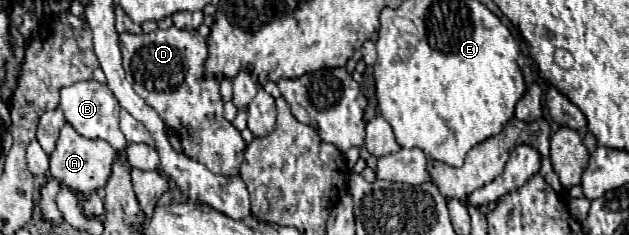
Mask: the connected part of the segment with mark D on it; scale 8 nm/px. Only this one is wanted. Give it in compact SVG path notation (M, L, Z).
M172 25L170 29L156 29L154 33L120 33L120 51L126 79L158 117L178 133L184 153L206 165L212 173L238 175L246 145L240 131L224 119L218 91L220 81L200 79L208 57L206 39L198 31L176 29Z

